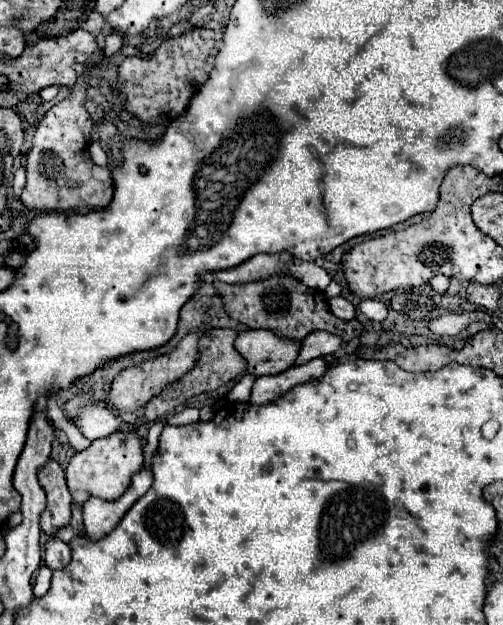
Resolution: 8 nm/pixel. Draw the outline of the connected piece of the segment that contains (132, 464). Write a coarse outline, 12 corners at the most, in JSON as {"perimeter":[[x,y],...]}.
{"perimeter":[[136,432],[74,454],[72,500],[120,498],[144,456]]}

